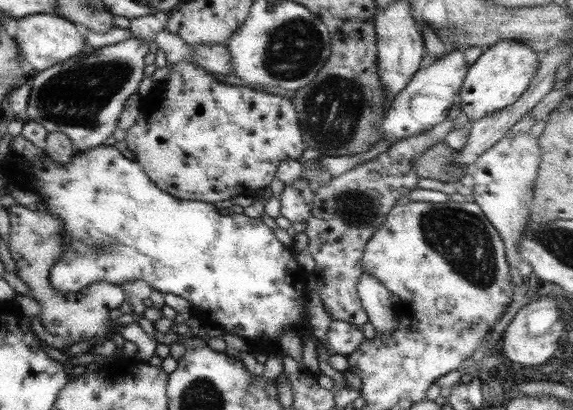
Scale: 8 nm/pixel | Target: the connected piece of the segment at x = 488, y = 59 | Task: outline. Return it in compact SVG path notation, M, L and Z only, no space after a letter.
M502 40L489 47L478 60L469 67L460 91L462 120L475 123L486 115L516 104L530 88L541 61L537 54L524 42Z

